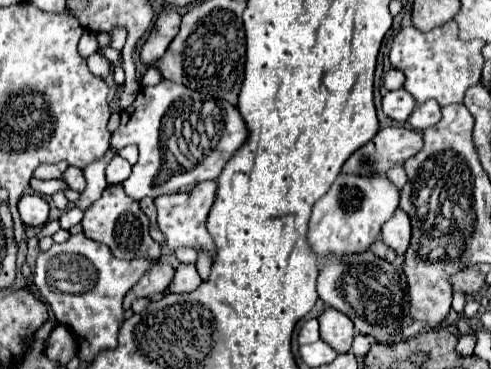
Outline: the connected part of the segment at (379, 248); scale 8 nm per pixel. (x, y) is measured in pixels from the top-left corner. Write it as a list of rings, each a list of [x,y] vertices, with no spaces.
[[[378,240],[372,248],[370,248],[378,258],[382,258],[382,260],[386,260],[386,262],[390,262],[390,264],[394,264],[394,260],[396,260],[396,254],[394,254],[394,250],[390,250],[382,240]]]

